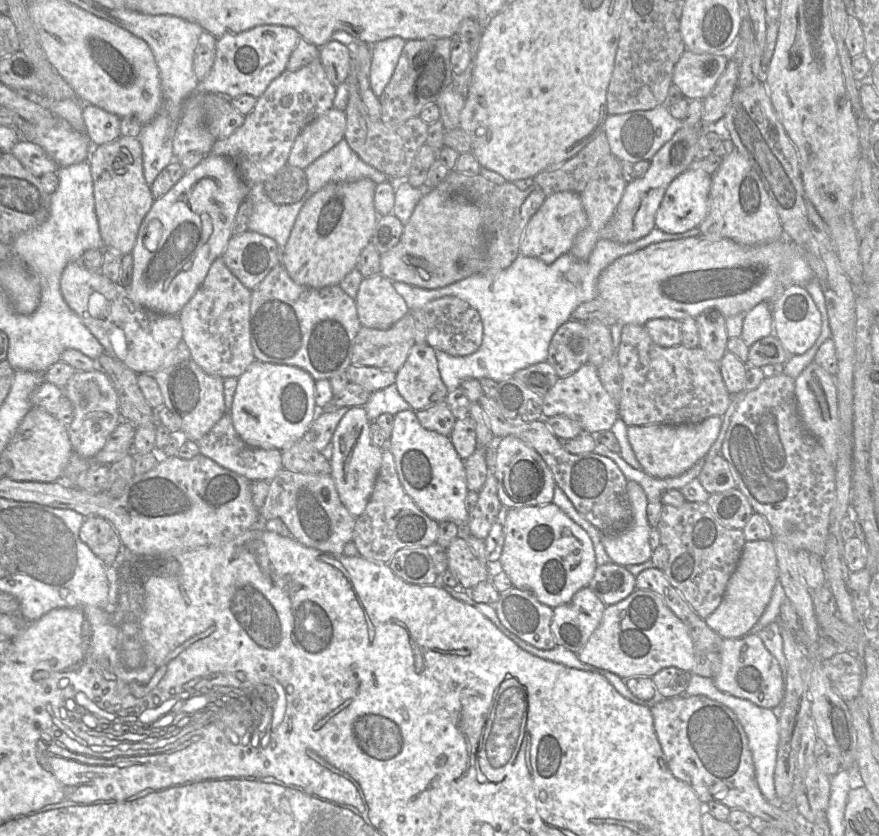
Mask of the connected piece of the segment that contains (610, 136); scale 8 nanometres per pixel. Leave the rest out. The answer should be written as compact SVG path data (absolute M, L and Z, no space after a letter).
M659 105L651 110L636 110L624 114L608 114L604 123L611 154L620 161L635 164L651 161L656 152L671 139L680 127L680 120L670 115L668 107Z

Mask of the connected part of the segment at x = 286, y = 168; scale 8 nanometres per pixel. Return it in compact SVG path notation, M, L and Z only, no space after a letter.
M287 163L264 184L264 191L275 204L293 204L302 199L308 189L305 171Z

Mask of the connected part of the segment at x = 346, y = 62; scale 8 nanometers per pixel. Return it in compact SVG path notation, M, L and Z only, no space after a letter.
M331 39L320 47L319 58L332 84L337 86L347 80L351 72L350 46Z

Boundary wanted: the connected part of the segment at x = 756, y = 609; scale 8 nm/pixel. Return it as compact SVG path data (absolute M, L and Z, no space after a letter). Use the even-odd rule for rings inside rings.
M746 541L740 560L731 575L722 602L705 621L723 639L742 638L751 631L766 610L778 581L777 558L773 541Z

